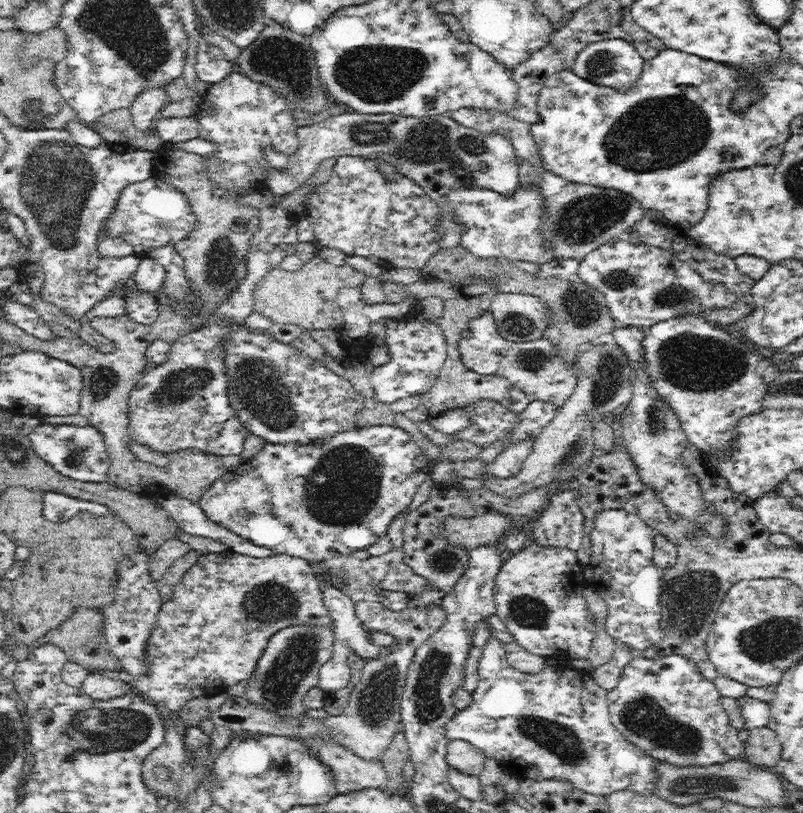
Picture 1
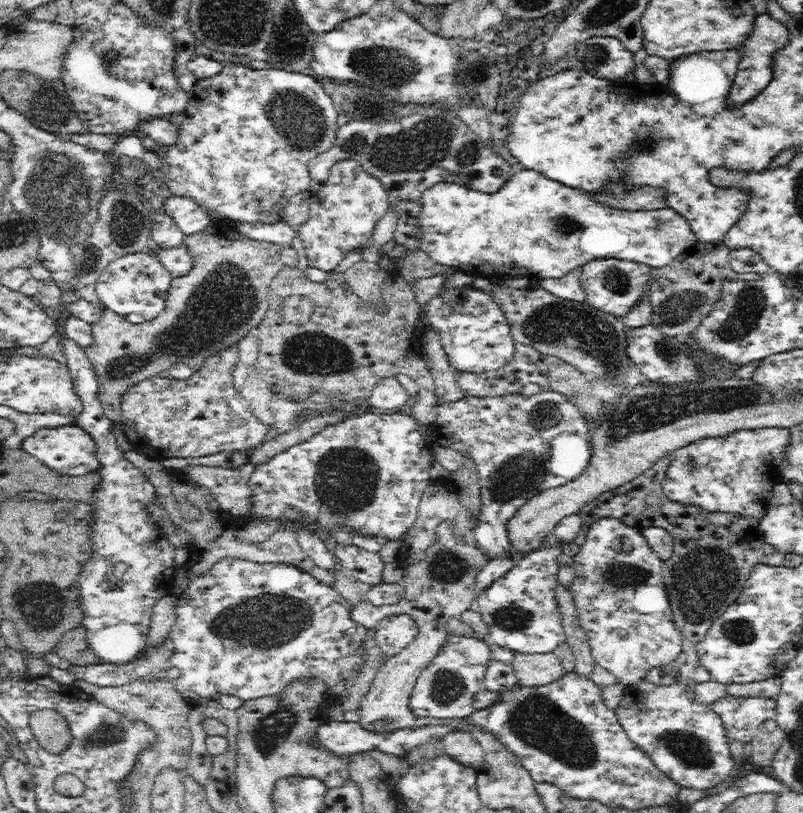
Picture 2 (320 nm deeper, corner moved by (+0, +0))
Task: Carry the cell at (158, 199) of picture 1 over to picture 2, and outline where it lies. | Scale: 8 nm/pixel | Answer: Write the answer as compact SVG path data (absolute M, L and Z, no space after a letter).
M166 193L161 212L168 215L185 235L201 231L212 221L203 207L188 195Z

